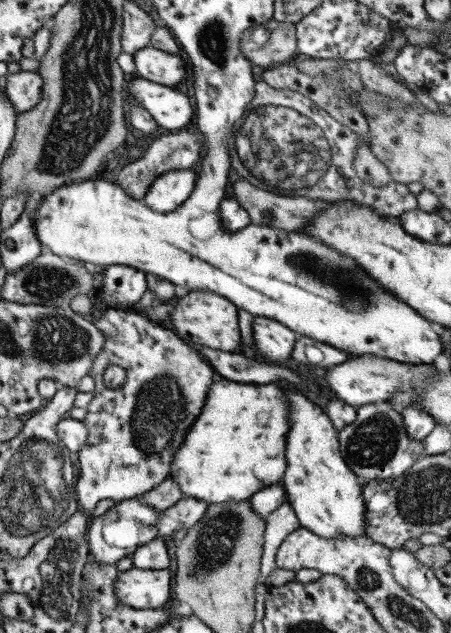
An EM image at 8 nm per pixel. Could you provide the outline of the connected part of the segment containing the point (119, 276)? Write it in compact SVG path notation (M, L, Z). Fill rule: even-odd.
M110 265L104 269L104 278L99 289L102 304L112 309L132 311L147 289L145 274L132 267Z

